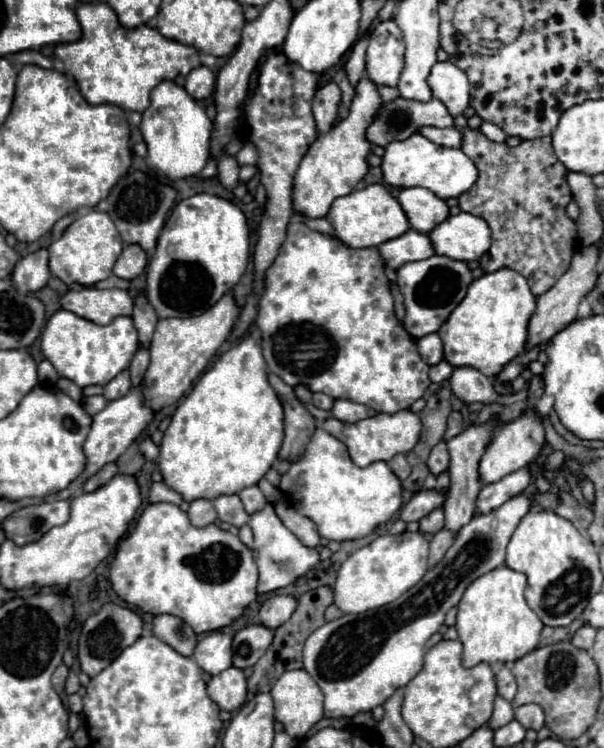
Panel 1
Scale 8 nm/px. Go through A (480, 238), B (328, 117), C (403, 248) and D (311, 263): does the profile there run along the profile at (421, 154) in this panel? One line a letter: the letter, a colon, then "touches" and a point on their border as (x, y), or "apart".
A: apart
B: apart
C: apart
D: apart

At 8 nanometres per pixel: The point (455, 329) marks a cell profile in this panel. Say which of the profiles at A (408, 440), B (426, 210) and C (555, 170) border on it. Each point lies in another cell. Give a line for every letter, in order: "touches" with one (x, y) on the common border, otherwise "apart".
A: apart
B: apart
C: touches (519, 274)

